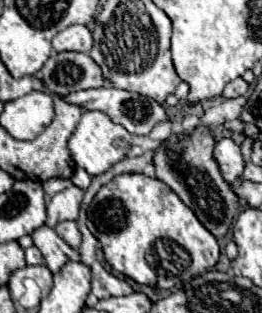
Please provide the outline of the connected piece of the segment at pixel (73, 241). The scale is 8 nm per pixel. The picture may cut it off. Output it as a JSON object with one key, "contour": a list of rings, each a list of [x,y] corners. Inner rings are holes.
{"contour":[[[62,221],[62,223],[58,223],[58,225],[54,227],[54,231],[56,231],[72,249],[78,249],[78,247],[80,247],[82,235],[80,235],[80,231],[78,231],[78,227],[76,227],[74,221]]]}

